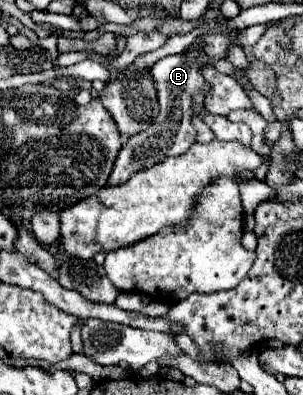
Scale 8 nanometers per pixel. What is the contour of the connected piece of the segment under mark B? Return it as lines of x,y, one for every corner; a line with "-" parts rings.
226,30
222,34
204,36
204,44
202,44
200,50
190,48
184,54
166,56
166,58
158,60
152,66
150,74
158,84
158,102
160,102
160,114
158,114
156,126
140,132
140,136
134,136
124,144
124,148
120,150
118,158
116,158
114,170
112,170
110,178
108,178
108,184
106,184
108,188
114,188
114,186
120,186
120,184
128,182
132,174
136,174
140,170
146,170
146,168
162,162
168,156
176,156
176,154
186,152
196,142
190,118
194,116
192,94
198,92
202,88
202,84
204,84
204,78
200,74
200,66
210,64
210,58
224,58
226,56
228,46
234,44
228,34
230,34
230,30

